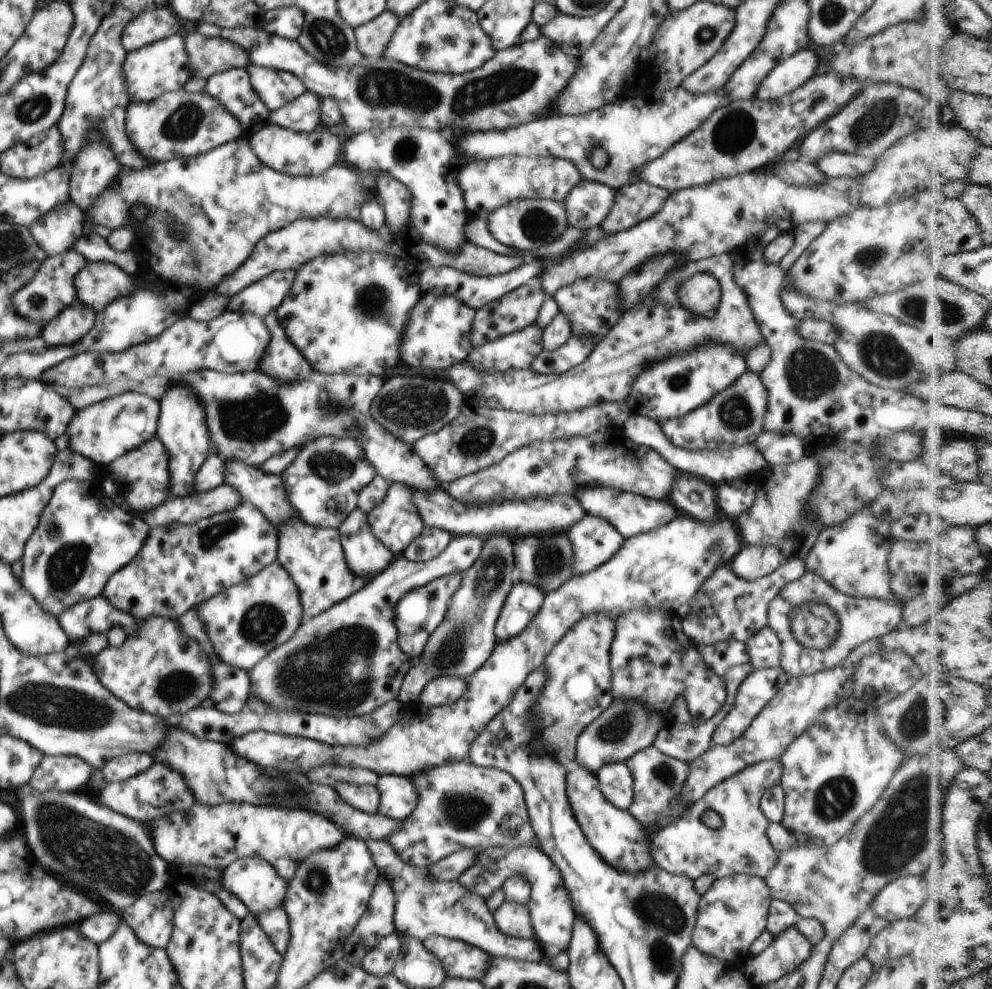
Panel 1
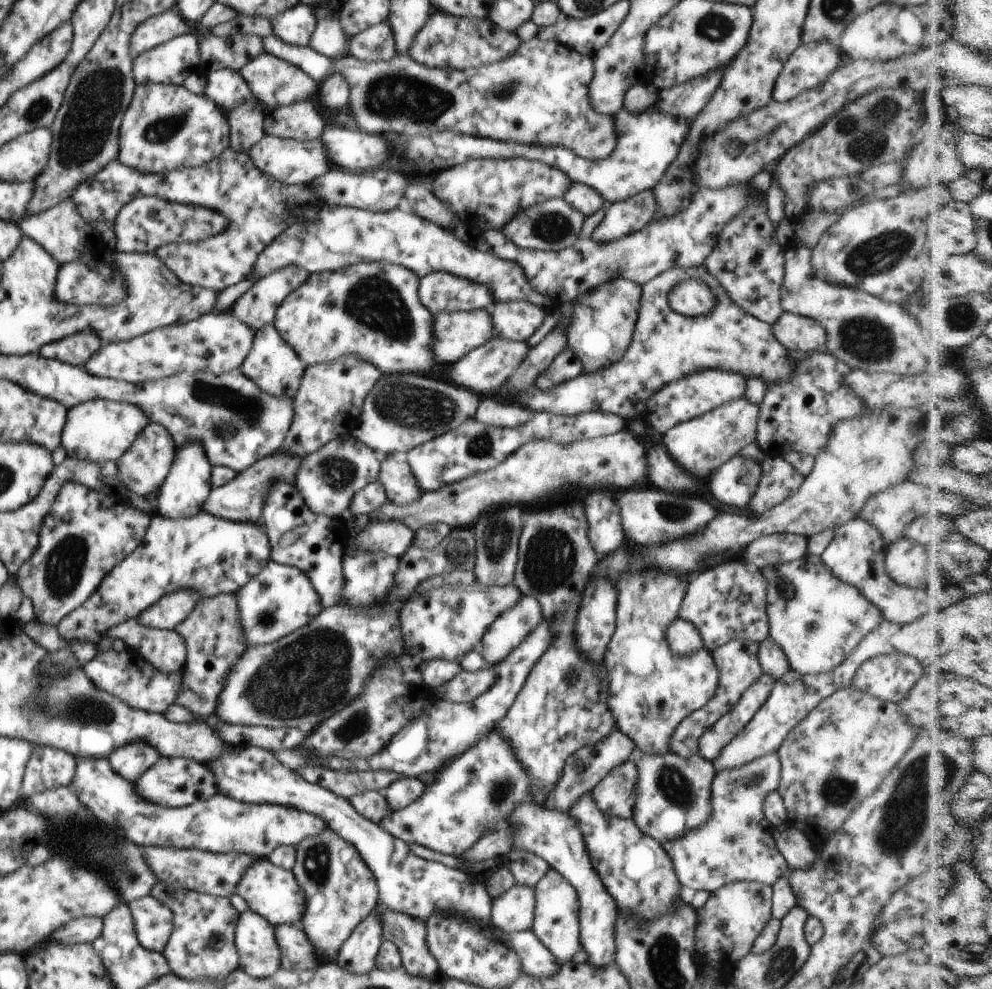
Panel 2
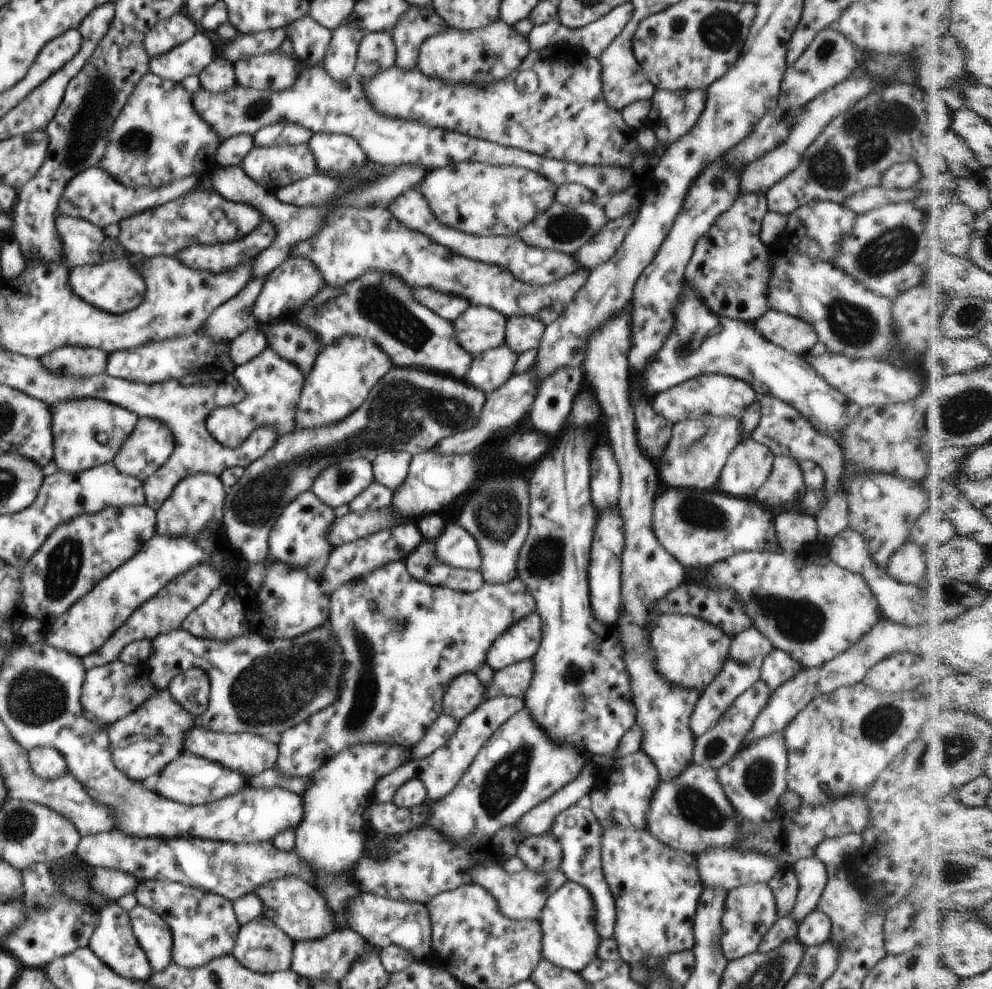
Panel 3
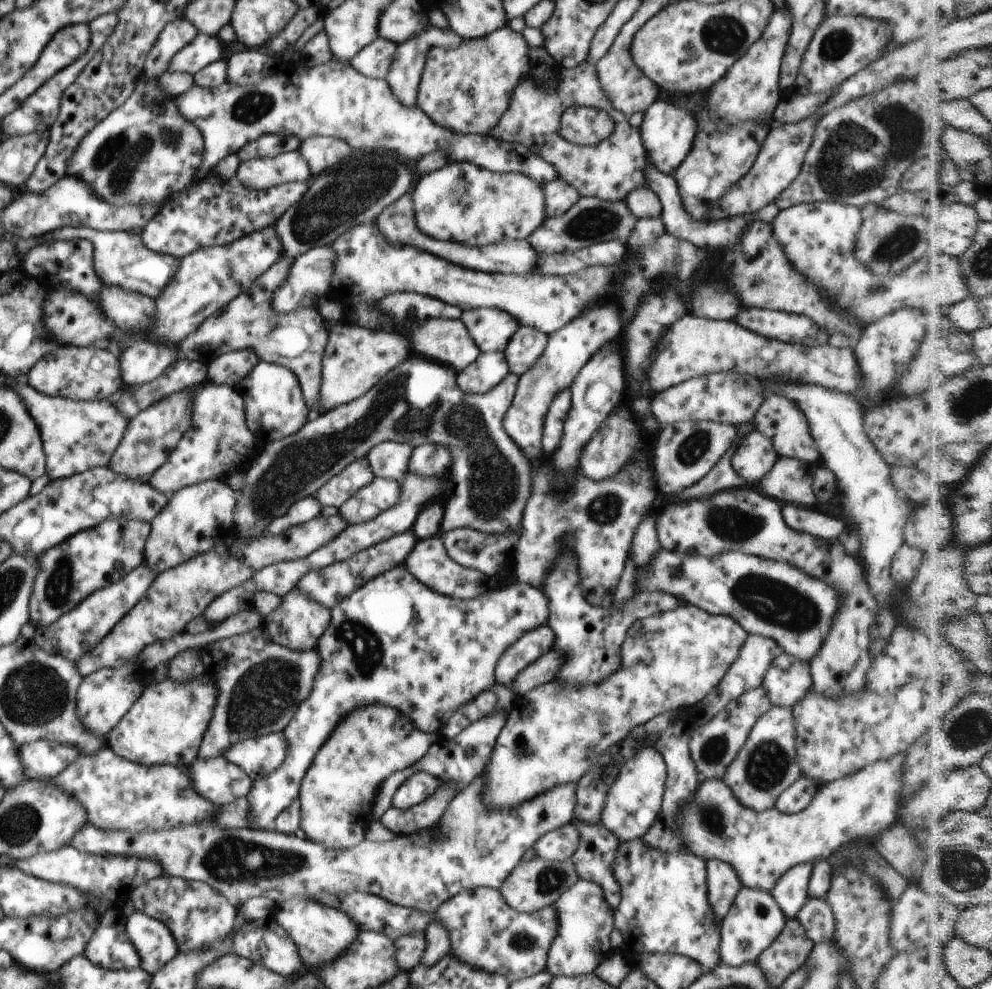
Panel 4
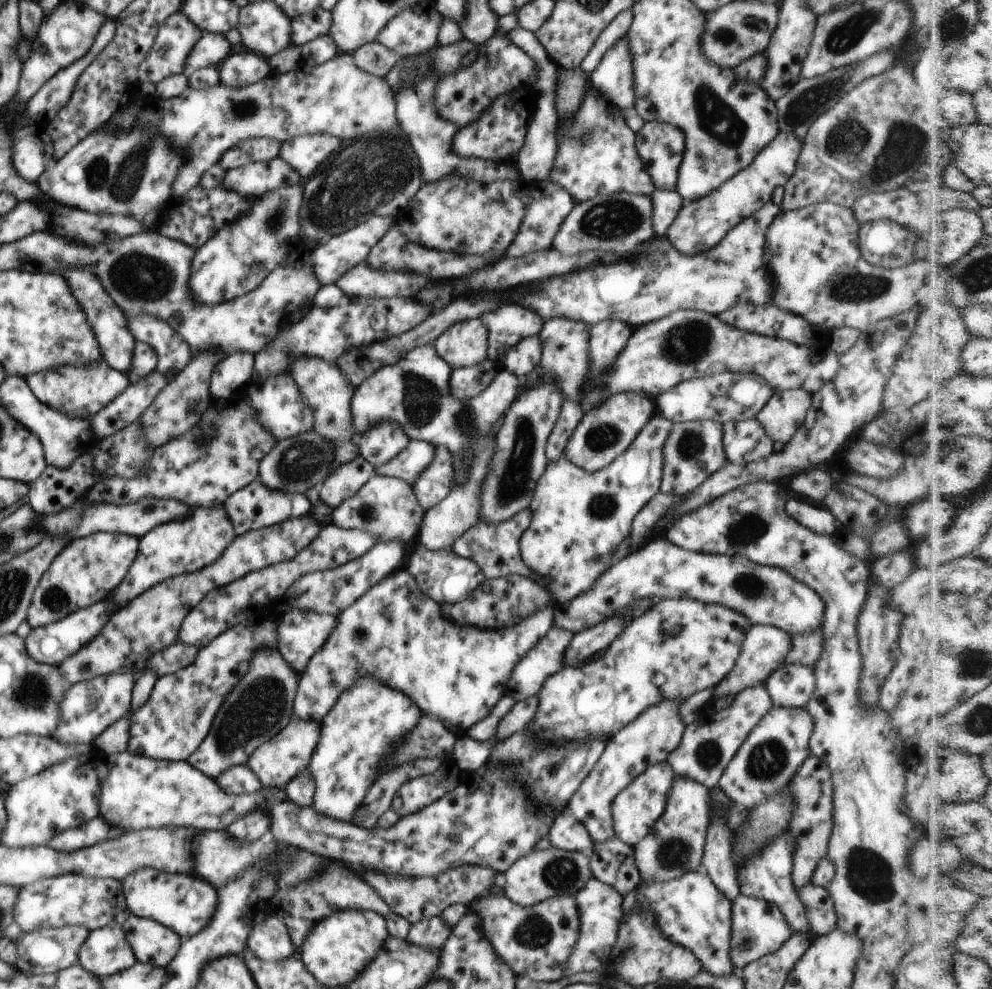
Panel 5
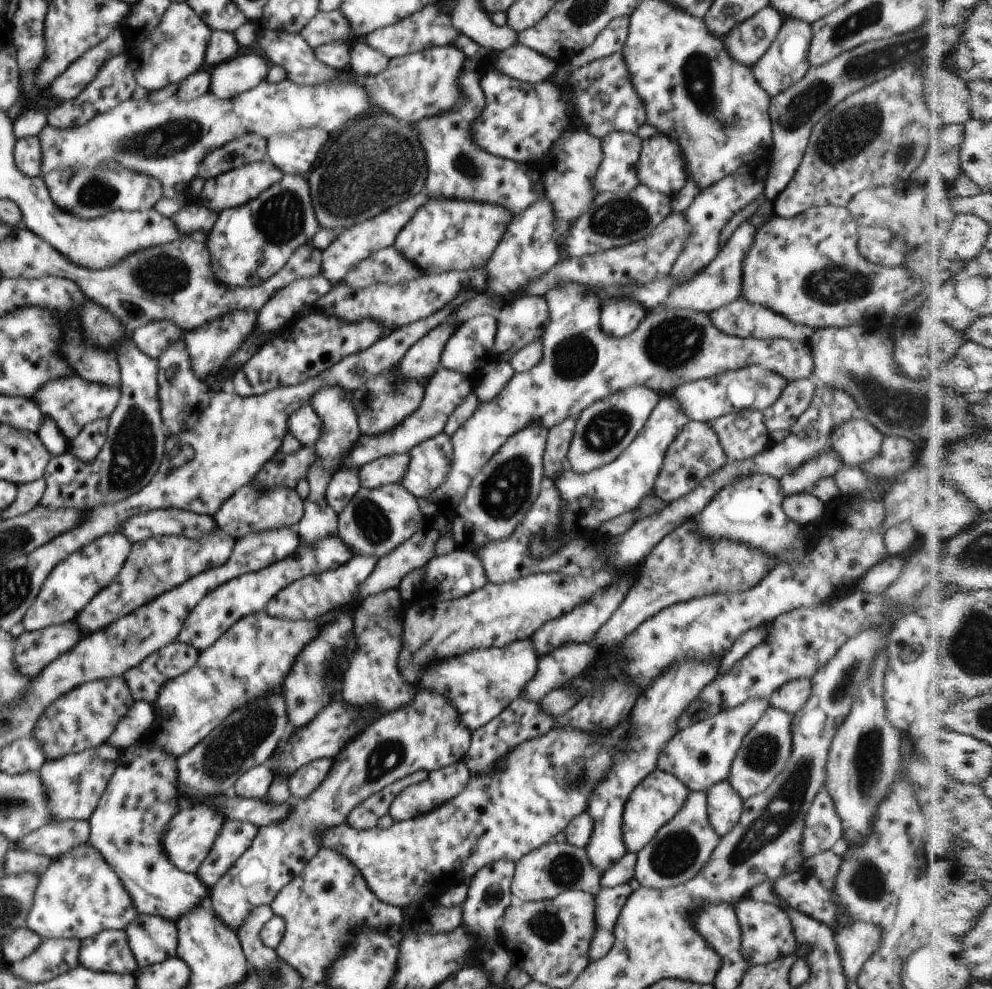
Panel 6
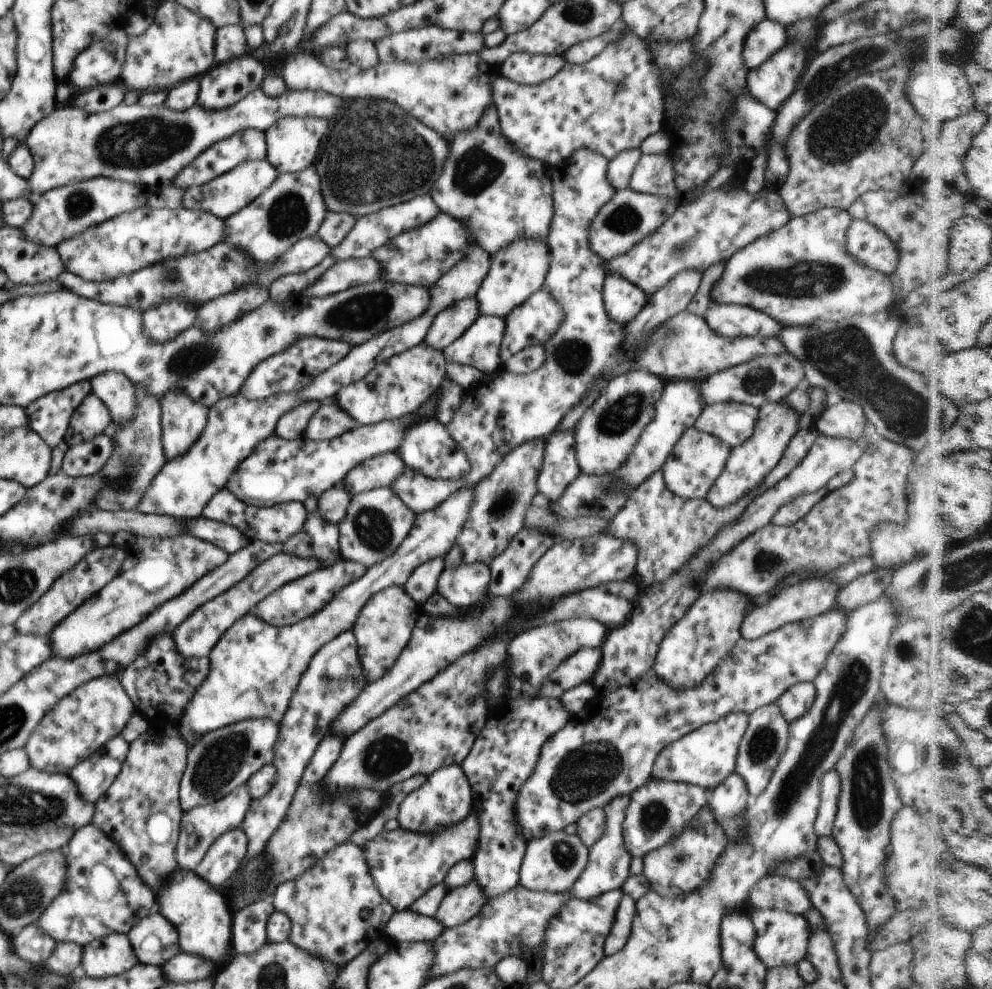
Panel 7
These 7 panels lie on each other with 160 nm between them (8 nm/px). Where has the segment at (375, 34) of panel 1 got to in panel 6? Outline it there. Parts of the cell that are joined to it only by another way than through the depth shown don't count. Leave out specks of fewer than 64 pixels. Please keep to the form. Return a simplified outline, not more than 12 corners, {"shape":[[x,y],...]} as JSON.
{"shape":[[364,40],[350,44],[349,69],[374,76],[390,60]]}

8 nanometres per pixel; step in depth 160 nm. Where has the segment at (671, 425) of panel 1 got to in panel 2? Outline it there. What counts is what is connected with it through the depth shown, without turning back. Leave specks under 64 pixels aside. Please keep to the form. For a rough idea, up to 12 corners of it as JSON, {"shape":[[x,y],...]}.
{"shape":[[736,399],[673,426],[663,442],[707,480],[756,442],[759,408]]}

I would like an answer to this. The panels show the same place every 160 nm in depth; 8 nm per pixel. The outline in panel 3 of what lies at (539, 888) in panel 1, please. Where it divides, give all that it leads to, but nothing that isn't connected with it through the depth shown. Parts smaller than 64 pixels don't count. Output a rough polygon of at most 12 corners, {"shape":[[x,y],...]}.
{"shape":[[566,881],[538,918],[542,956],[580,973],[601,936],[592,895]]}

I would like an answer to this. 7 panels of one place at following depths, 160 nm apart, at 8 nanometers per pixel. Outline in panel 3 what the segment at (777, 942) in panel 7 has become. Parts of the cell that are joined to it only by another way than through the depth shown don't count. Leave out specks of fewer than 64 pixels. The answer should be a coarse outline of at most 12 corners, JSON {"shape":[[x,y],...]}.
{"shape":[[767,882],[727,892],[721,947],[757,954],[778,918]]}

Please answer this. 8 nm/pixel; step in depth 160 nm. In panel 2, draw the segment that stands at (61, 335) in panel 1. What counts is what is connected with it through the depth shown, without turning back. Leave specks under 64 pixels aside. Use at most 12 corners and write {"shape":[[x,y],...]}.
{"shape":[[84,331],[48,343],[38,353],[84,367],[101,346]]}

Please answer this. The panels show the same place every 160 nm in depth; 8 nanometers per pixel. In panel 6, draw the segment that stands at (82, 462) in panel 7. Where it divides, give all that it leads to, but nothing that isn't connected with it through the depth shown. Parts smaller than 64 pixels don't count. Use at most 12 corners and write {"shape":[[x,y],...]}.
{"shape":[[108,419],[88,423],[69,442],[70,454],[91,463],[102,450]]}

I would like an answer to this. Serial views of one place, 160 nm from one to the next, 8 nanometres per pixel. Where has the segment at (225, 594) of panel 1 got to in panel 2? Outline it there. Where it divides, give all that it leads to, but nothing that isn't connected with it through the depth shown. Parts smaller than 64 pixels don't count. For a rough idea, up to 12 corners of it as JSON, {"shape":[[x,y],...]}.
{"shape":[[270,559],[234,592],[250,645],[324,608],[295,566]]}

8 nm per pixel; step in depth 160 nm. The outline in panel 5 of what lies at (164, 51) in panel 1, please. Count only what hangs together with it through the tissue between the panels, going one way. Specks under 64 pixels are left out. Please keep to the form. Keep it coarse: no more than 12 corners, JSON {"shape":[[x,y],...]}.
{"shape":[[204,33],[183,74],[220,66],[230,54],[225,35]]}

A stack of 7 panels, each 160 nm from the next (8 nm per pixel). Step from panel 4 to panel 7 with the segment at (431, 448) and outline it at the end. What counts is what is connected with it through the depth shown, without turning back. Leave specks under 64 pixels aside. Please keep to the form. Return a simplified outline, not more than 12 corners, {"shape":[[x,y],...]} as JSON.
{"shape":[[397,452],[352,467],[341,486],[352,497],[390,487],[405,468]]}

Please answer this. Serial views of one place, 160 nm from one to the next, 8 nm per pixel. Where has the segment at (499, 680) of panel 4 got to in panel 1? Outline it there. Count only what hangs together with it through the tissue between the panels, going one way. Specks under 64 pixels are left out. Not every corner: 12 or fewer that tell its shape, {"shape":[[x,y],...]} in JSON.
{"shape":[[513,584],[496,622],[497,643],[521,634],[544,592]]}

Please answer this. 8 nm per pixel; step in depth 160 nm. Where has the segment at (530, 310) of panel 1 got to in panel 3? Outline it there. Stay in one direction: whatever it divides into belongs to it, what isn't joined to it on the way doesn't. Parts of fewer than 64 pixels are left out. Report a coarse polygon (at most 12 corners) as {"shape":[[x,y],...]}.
{"shape":[[513,316],[505,344],[517,355],[538,349],[545,324]]}

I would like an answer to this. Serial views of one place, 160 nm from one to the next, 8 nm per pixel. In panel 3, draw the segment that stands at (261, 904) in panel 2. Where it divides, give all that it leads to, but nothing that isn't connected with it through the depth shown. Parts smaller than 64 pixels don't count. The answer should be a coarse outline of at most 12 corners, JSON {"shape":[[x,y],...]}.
{"shape":[[296,877],[254,892],[294,942],[337,929],[328,901]]}

